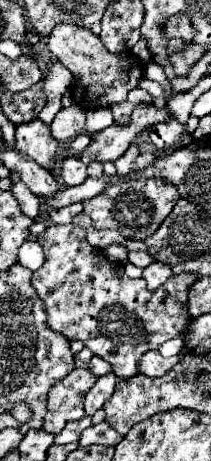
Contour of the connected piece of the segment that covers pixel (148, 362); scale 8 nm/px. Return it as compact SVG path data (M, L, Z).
M146 352L146 356L142 356L142 360L138 362L138 370L140 374L146 374L146 376L164 376L174 364L178 364L178 356L172 356L172 358L164 358L160 356L160 352Z

